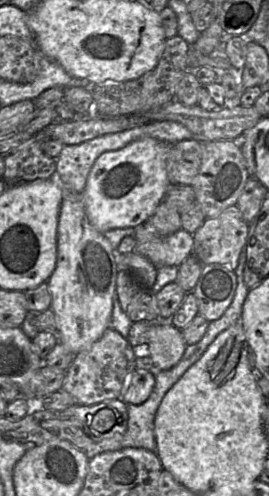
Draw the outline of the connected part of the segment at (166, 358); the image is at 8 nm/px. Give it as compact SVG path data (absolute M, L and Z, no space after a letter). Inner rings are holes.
M166 321L151 329L147 355L160 371L169 370L180 361L186 346L181 330Z

